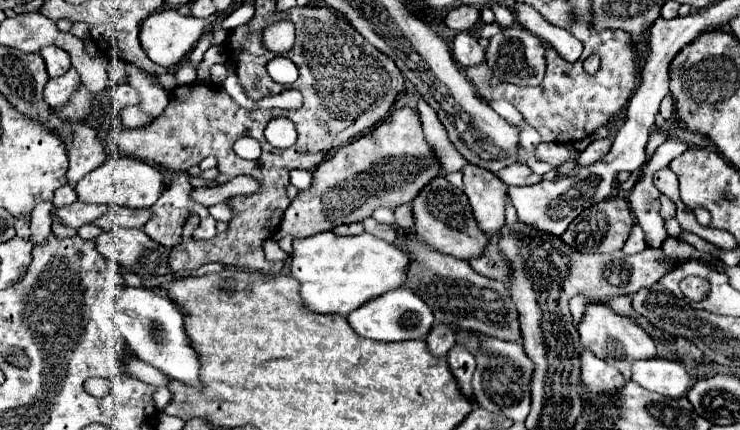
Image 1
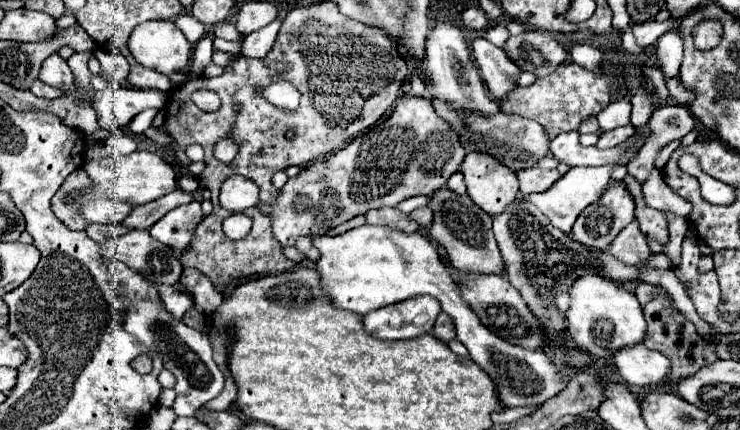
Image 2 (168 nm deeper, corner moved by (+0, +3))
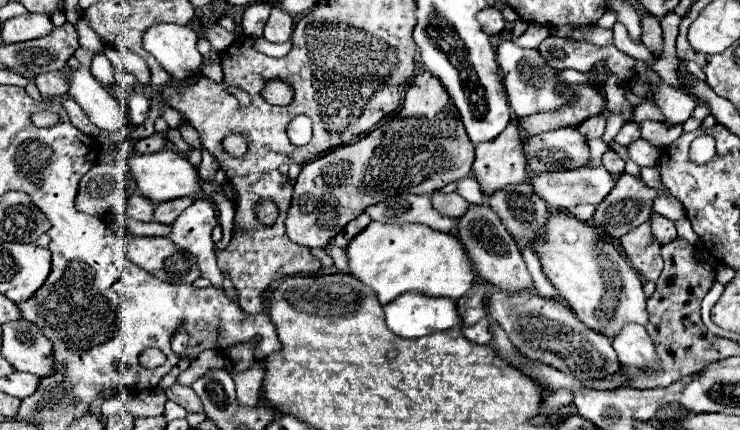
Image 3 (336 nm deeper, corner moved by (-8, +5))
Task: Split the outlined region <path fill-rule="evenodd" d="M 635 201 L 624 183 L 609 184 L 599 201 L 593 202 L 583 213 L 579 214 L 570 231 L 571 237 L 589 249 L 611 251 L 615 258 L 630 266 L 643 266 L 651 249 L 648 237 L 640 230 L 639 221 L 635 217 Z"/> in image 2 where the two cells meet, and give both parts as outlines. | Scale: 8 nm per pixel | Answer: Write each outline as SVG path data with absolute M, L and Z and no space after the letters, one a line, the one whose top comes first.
M624 183L609 184L599 201L593 202L579 214L570 231L571 237L589 249L608 251L612 242L635 217L635 201Z
M633 219L628 227L625 227L625 229L617 235L609 251L615 255L615 258L621 260L623 264L630 266L643 266L646 258L649 257L649 254L652 254L648 245L648 237L640 230L637 219Z

